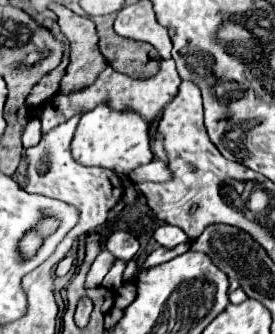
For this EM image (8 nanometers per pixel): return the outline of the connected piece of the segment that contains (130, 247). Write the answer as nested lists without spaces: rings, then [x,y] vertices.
[[[109,224],[109,228],[111,228],[111,232],[105,238],[105,248],[117,258],[131,260],[139,250],[139,242],[129,232],[117,228],[115,224]]]

